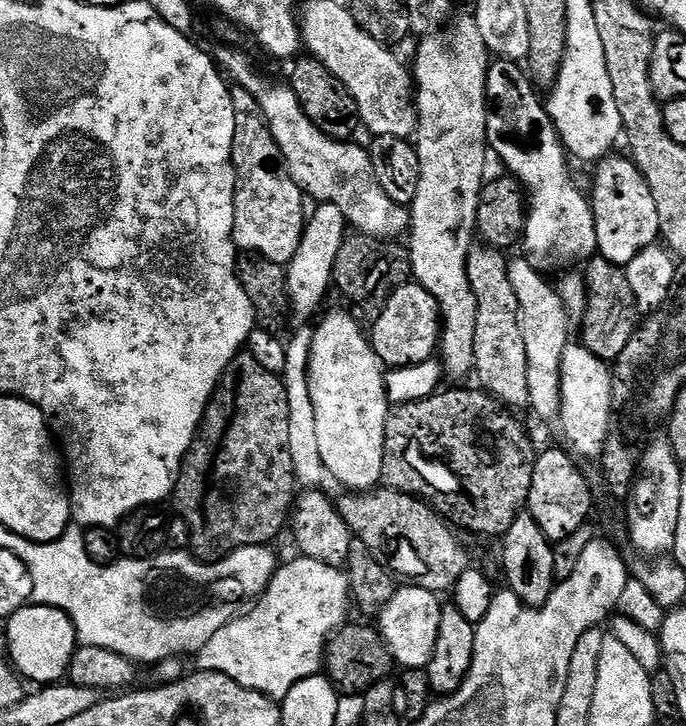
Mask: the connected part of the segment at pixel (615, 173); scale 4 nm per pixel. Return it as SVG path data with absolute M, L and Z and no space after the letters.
M609 154L595 165L596 185L590 191L592 218L596 223L596 252L612 264L629 264L643 248L657 243L660 227L650 186L627 155Z

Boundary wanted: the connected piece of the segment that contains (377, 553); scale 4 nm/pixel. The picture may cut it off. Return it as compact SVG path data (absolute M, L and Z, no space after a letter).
M384 486L365 493L344 494L340 500L337 499L336 507L351 535L366 546L374 560L390 573L397 585L426 589L437 594L447 593L451 591L465 570L471 567L472 560L467 552L460 548L454 536L456 534L447 527L443 519L432 511L425 501L416 496L412 498L410 495L412 494Z

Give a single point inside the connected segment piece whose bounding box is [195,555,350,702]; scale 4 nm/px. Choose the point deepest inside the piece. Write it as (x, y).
(281, 641)

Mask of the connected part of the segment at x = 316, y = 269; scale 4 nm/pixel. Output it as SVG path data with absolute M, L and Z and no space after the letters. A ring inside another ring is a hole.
M317 203L315 207L307 217L298 250L286 265L286 296L292 299L292 308L300 316L312 311L327 294L328 288L330 292L333 287L334 258L338 250L342 250L342 242L346 239L346 221L342 212L333 204Z

